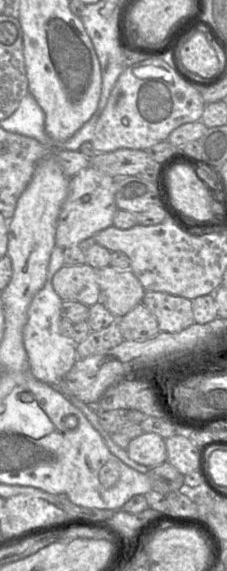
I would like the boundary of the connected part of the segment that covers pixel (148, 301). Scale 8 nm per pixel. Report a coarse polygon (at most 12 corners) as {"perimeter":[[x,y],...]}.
{"perimeter":[[145,291],[141,303],[160,332],[195,323],[190,299]]}

